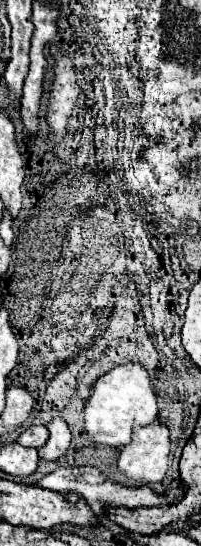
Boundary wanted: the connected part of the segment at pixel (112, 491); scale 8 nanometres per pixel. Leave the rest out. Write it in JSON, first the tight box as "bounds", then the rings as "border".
{"bounds":[35,466,175,510],"border":[[[67,466],[67,468],[57,468],[49,474],[45,474],[43,478],[39,478],[35,482],[35,486],[39,488],[47,488],[47,490],[53,490],[57,494],[79,494],[87,506],[91,506],[91,510],[103,510],[107,506],[125,506],[125,508],[139,508],[139,506],[161,506],[161,504],[169,504],[169,502],[175,502],[175,500],[167,500],[165,496],[153,492],[149,486],[139,486],[139,488],[127,488],[127,486],[121,486],[117,482],[113,482],[111,478],[103,476],[97,468],[91,468],[91,466]]]}

